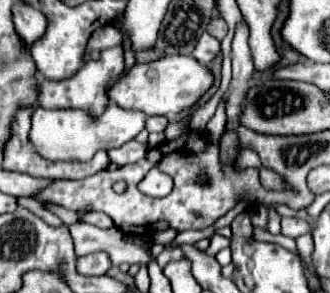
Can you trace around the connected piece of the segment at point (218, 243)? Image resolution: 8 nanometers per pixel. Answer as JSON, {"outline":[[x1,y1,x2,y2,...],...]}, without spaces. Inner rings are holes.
{"outline":[[214,233,214,235,210,237,210,247,206,249,206,253,208,253,208,255,216,255,220,249,224,249,224,247,228,247,228,245,230,245,230,239]]}

